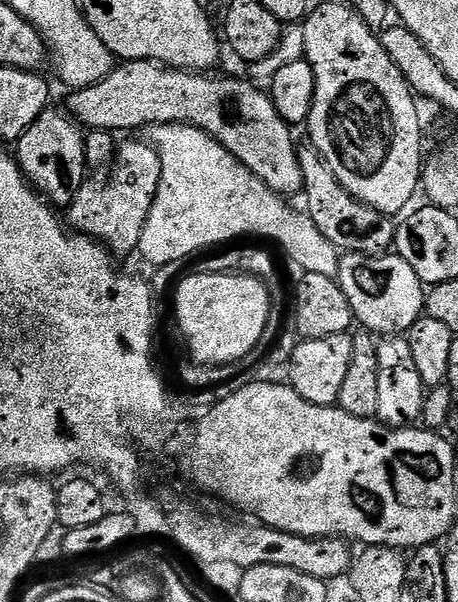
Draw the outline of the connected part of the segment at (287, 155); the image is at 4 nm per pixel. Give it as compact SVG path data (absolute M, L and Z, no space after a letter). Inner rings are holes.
M137 60L117 65L106 77L94 86L76 88L71 91L66 110L81 127L89 131L106 130L140 130L161 126L167 122L181 122L187 126L197 126L206 132L218 144L225 146L241 164L258 180L265 182L269 188L281 196L299 195L304 189L302 184L302 168L298 145L292 139L293 127L288 125L282 116L278 116L278 108L274 108L271 97L264 94L251 81L243 82L240 78L211 78L208 72L191 70L174 70L161 66L151 60Z

